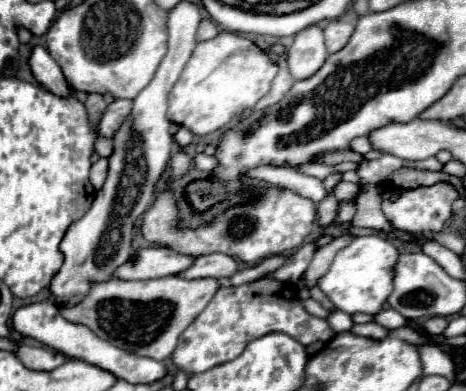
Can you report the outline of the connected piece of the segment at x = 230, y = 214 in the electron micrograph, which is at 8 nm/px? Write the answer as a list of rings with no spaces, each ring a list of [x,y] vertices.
[[[281,188],[267,190],[261,200],[247,206],[233,206],[225,210],[219,218],[199,230],[177,230],[175,212],[177,210],[171,194],[159,194],[155,204],[143,216],[143,236],[149,242],[165,244],[167,248],[181,254],[201,256],[211,252],[223,252],[247,264],[255,264],[263,258],[297,250],[311,236],[315,226],[315,202]]]

